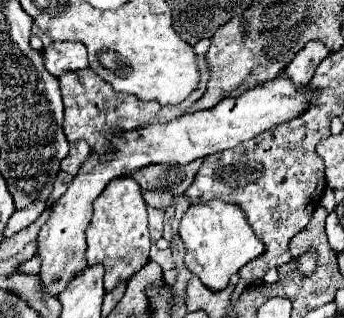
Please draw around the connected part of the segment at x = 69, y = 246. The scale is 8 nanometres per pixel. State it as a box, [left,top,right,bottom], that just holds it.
[36,72,312,296]

